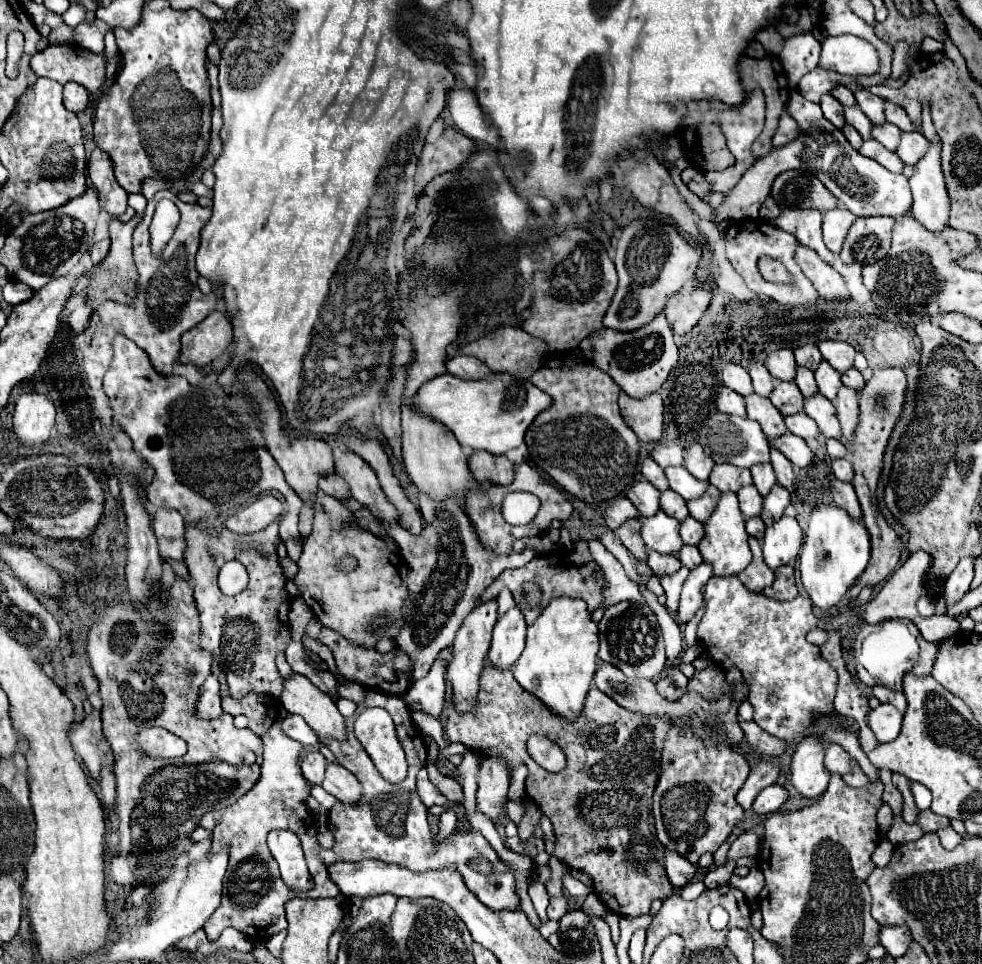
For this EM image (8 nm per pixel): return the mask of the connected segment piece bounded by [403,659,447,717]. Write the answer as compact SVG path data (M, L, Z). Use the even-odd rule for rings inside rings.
M437 659L427 677L415 681L403 695L407 703L419 703L431 717L439 717L445 703L445 667L447 663Z

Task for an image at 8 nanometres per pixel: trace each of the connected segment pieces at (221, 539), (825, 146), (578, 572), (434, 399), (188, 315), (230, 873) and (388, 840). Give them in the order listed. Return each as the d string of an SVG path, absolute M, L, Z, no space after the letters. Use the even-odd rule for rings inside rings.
M224 517L216 520L215 533L199 529L197 525L187 523L185 527L185 563L189 567L189 575L193 579L195 603L201 621L201 649L209 649L215 653L215 659L227 671L231 681L231 697L241 699L247 693L265 693L265 695L281 695L283 677L275 667L277 651L287 647L289 641L289 621L287 613L291 607L291 597L285 589L285 575L281 567L281 559L277 555L279 537L279 521L275 519L263 531L251 535L235 535L225 529ZM237 559L249 571L249 585L237 593L235 597L227 597L221 593L217 585L217 575L223 563Z
M799 91L791 93L787 113L797 121L801 127L801 133L791 143L771 149L767 157L757 159L741 177L741 181L725 195L725 201L715 209L715 221L713 225L719 225L721 221L743 221L743 219L757 219L759 207L769 195L769 189L773 185L773 179L787 171L787 169L803 169L819 177L819 181L857 217L867 215L891 215L901 217L911 209L911 189L903 175L891 173L885 167L881 167L877 161L863 157L859 151L855 151L845 135L833 127L825 117L817 103L807 101Z
M579 541L579 543L573 547L573 551L561 551L561 557L559 557L559 551L553 551L553 553L549 553L549 555L545 555L545 557L533 559L533 561L527 563L525 567L503 571L503 573L495 579L495 583L485 589L485 593L481 595L481 599L483 599L483 601L485 601L485 599L495 599L503 587L509 587L509 589L511 589L511 593L513 593L517 605L519 605L521 611L525 613L527 625L531 625L531 623L539 617L539 613L541 613L541 609L545 607L545 603L549 603L553 597L559 597L559 595L581 597L581 599L587 601L589 611L595 611L595 609L601 605L601 601L603 601L603 595L601 595L603 571L601 571L601 567L593 561L587 543L585 543L585 541ZM523 583L537 583L537 585L539 585L539 589L541 589L541 603L539 603L539 607L529 607L529 601L527 601L525 595L523 595Z
M445 373L427 381L421 391L409 399L409 403L453 431L463 447L485 449L493 455L506 453L506 457L516 466L528 458L528 449L523 443L525 431L541 411L553 405L551 395L533 387L527 379L517 379L509 373L491 373L487 379L477 381Z
M157 191L155 199L147 203L145 217L141 225L133 233L133 259L137 267L137 295L129 299L129 303L113 303L105 301L101 307L97 307L89 319L91 337L87 339L87 345L83 349L83 365L89 379L89 387L97 393L103 393L103 373L105 373L105 351L111 349L111 339L115 331L123 331L131 341L135 341L141 349L147 351L153 369L165 377L173 375L173 365L181 357L181 335L189 329L193 329L197 323L201 323L217 305L215 293L201 293L197 287L199 273L195 269L195 255L201 245L201 229L205 221L209 221L211 209L201 205L189 205L183 203L175 193L171 191ZM161 199L171 199L177 207L181 207L181 221L177 225L177 231L173 233L167 247L161 251L161 255L151 253L151 241L149 241L149 225L155 213L155 205Z
M275 721L261 739L265 751L263 751L259 783L249 793L245 793L237 803L227 807L223 811L223 819L213 829L213 847L221 849L223 843L231 845L229 851L231 859L225 873L221 905L205 923L205 931L209 939L217 939L225 927L235 927L251 939L263 939L263 937L269 939L275 933L287 929L285 903L293 899L295 893L285 887L283 879L279 879L279 865L269 853L267 835L273 829L289 829L299 837L309 865L309 873L315 881L315 889L309 891L307 897L325 899L325 897L337 897L341 893L339 887L329 879L327 867L317 859L317 849L319 849L319 843L315 839L317 819L307 809L309 783L303 779L299 769L299 755L303 745L289 739L281 731L279 721Z
M369 689L363 703L357 705L357 713L361 713L367 707L383 707L391 713L399 741L407 753L407 763L411 767L407 779L399 785L389 785L381 775L377 773L371 757L363 749L361 743L357 743L357 737L353 735L353 717L345 719L347 725L347 739L337 743L331 739L327 745L337 757L337 761L349 769L363 787L363 797L357 803L345 805L341 801L335 803L335 809L329 811L329 829L335 835L333 851L337 855L337 861L363 861L363 859L379 859L385 863L399 863L411 871L427 871L427 869L439 869L439 867L457 867L459 873L465 879L465 885L471 893L475 893L489 909L493 911L517 911L521 907L521 899L517 893L515 883L515 871L503 863L497 855L497 851L489 845L489 841L477 833L477 831L455 831L443 841L435 841L435 833L431 831L431 823L427 819L427 811L415 793L415 775L423 767L423 757L415 749L417 731L411 723L411 711L407 709L405 701L401 697L389 697L381 691Z

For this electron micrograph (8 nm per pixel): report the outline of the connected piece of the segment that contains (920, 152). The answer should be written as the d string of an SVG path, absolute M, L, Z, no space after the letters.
M903 131L899 147L897 147L895 153L901 157L901 161L905 165L915 165L925 155L927 147L929 147L929 141L921 133L917 133L917 131Z

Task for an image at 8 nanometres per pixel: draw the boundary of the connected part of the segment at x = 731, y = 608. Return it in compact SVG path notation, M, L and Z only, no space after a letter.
M711 577L705 589L707 611L697 627L697 639L707 650L708 656L724 669L737 665L749 683L749 703L755 709L753 721L773 737L783 741L795 741L811 725L813 713L829 715L833 713L833 697L837 689L837 673L821 657L819 647L807 643L805 635L817 627L817 617L813 615L813 605L807 597L797 595L793 601L773 601L763 593L751 593L743 587L737 577Z

